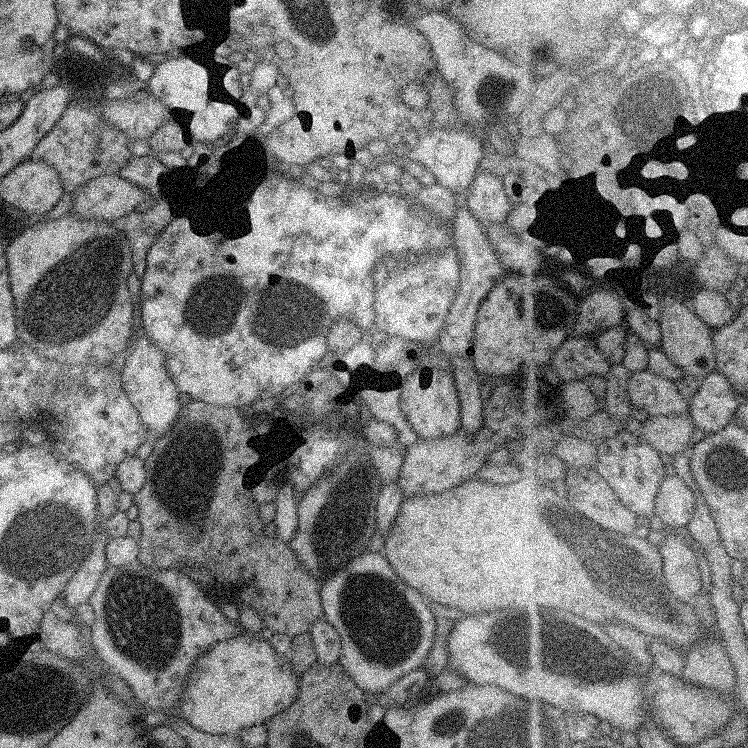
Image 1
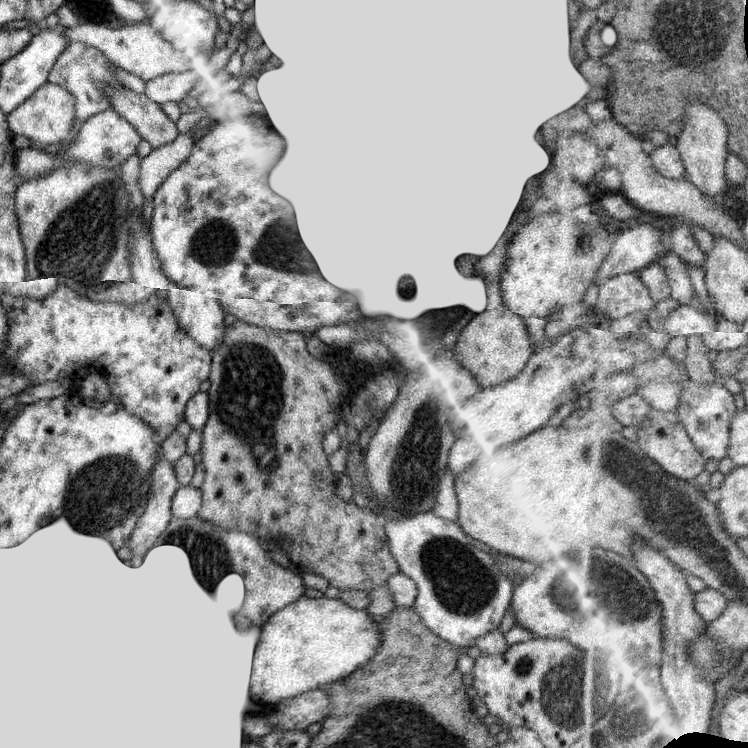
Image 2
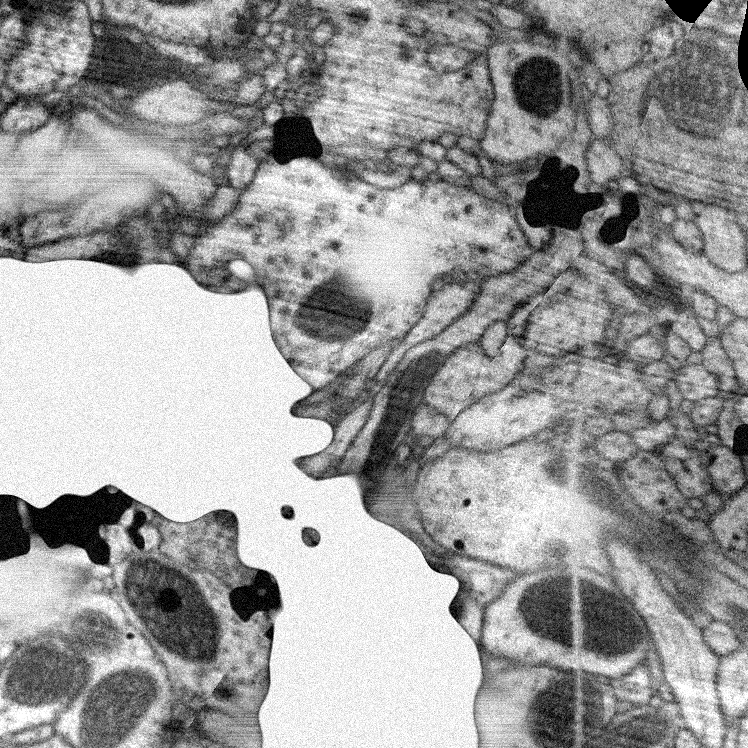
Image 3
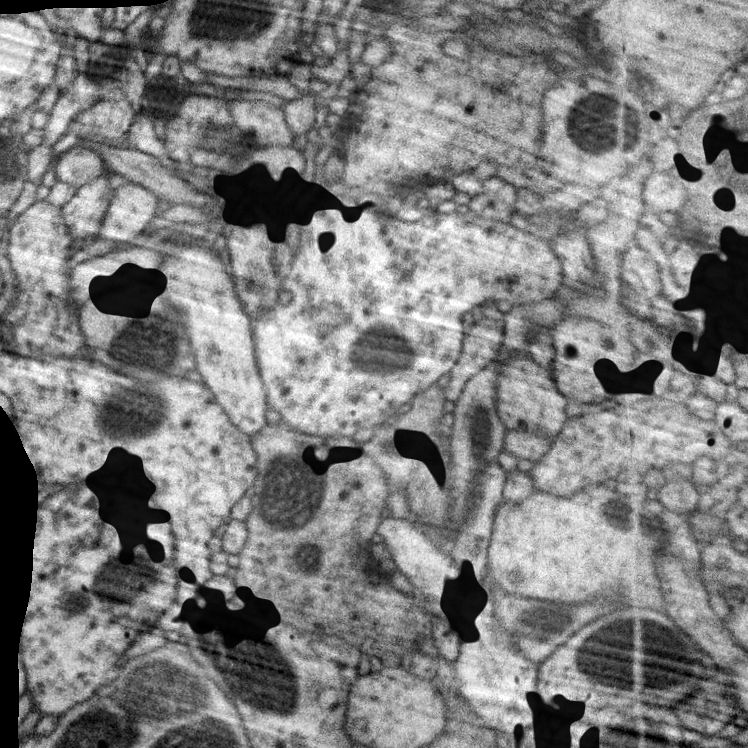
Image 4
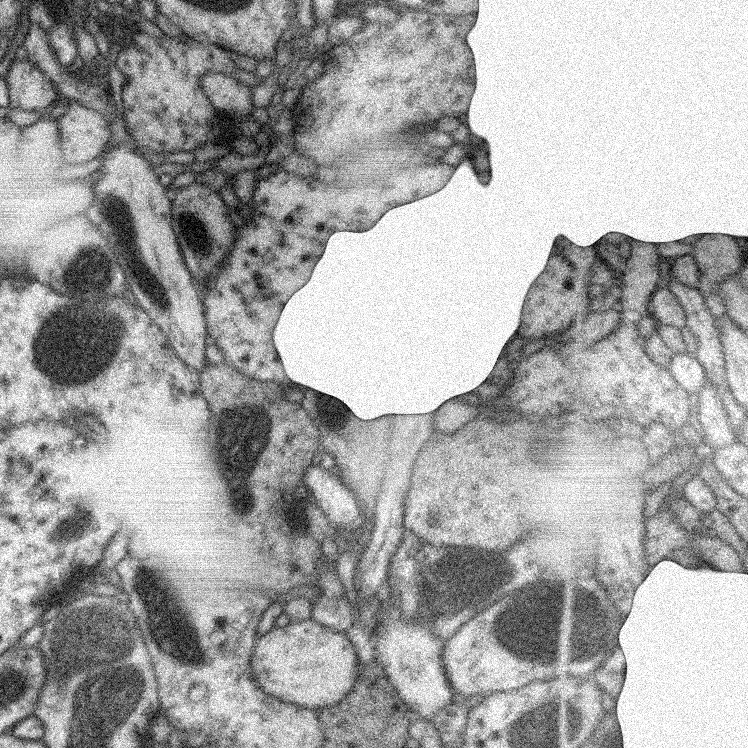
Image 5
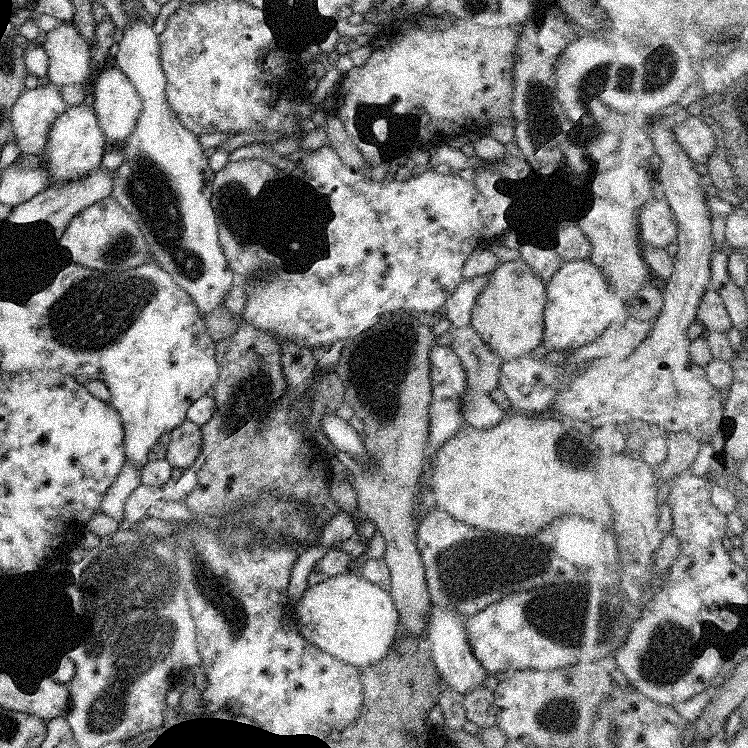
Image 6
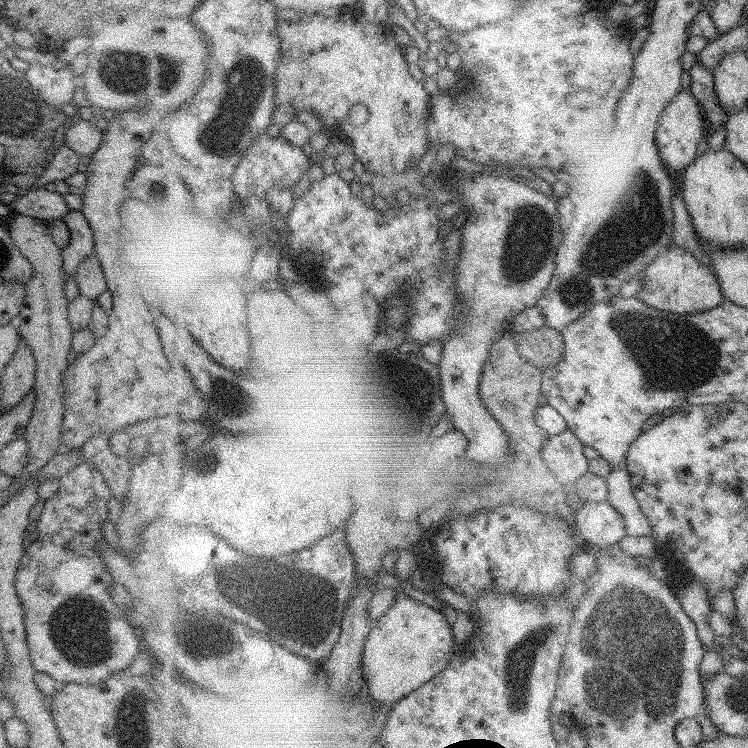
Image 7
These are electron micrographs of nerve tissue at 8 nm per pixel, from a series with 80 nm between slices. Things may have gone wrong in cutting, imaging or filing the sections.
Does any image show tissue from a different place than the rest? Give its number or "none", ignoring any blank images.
none

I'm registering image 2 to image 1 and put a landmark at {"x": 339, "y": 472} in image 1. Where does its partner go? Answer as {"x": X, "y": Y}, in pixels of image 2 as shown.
{"x": 405, "y": 433}

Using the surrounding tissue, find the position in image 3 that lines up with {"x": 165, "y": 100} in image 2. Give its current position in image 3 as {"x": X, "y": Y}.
{"x": 198, "y": 149}

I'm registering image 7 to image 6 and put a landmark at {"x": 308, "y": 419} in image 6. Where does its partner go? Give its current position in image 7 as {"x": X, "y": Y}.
{"x": 472, "y": 447}

